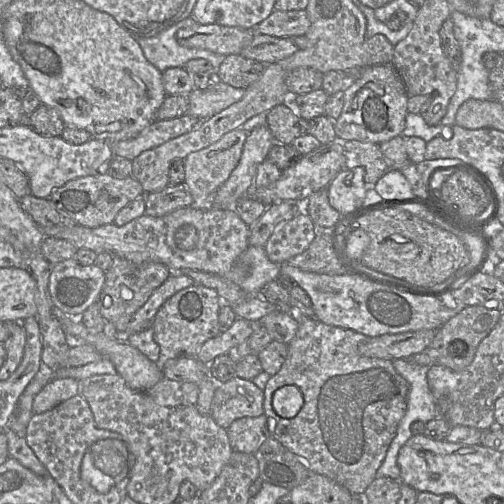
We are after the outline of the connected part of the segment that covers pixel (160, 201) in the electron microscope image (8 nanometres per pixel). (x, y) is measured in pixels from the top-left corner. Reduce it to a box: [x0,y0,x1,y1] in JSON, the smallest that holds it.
[144,183,192,217]

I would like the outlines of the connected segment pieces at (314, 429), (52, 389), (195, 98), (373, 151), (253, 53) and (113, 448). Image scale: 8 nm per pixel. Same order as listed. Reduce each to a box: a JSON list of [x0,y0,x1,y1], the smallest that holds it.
[[263,318,409,495],[33,378,79,414],[187,81,246,120],[342,140,389,187],[239,32,297,65],[88,439,128,476]]

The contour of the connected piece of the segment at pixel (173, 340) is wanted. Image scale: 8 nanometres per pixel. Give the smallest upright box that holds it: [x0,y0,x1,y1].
[150,284,222,370]

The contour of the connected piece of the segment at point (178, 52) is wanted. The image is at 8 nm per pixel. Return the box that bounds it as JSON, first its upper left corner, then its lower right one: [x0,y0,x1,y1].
[136,17,222,74]

